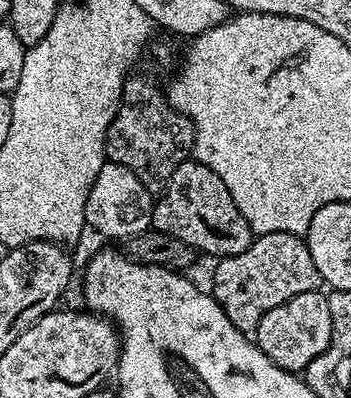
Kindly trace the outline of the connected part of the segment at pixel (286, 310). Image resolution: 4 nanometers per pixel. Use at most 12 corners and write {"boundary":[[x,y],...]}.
{"boundary":[[321,291],[260,318],[257,346],[302,374],[332,338]]}

